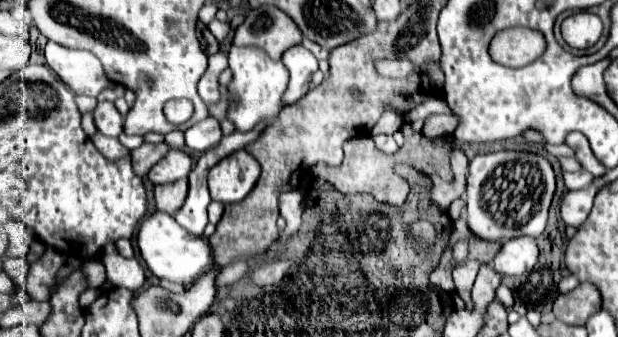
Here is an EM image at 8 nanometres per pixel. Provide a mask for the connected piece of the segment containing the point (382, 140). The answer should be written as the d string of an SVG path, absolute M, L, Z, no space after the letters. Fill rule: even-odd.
M376 135L376 137L372 137L372 139L374 139L376 147L378 147L380 151L384 151L384 153L396 153L396 151L398 151L398 145L396 145L396 141L392 139L392 135Z

